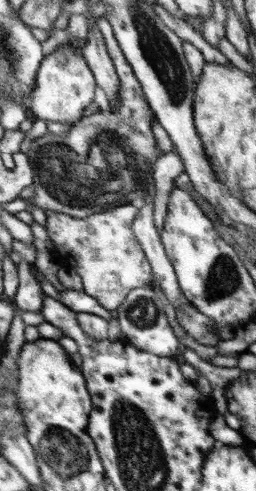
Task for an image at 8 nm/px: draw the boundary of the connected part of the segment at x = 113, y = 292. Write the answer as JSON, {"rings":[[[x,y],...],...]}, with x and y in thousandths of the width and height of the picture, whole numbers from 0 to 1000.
{"rings":[[[484,415],[352,438],[348,442],[277,442],[273,436],[223,434],[199,426],[176,426],[184,442],[184,475],[207,491],[215,521],[230,538],[285,546],[324,574],[328,595],[367,605],[414,631],[430,633],[473,625],[492,605],[535,585],[574,585],[590,572],[594,544],[582,544],[566,517],[535,495],[535,479],[512,470],[520,446],[539,442],[551,426],[516,415]]]}

